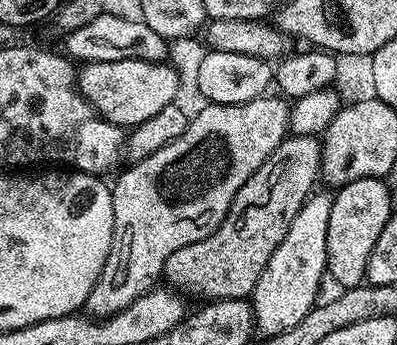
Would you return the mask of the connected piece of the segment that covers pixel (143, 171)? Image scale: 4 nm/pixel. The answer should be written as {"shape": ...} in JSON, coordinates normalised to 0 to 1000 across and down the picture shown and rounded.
{"shape":[[[657,278],[620,301],[587,307],[506,304],[506,319],[476,339],[469,383],[458,383],[448,406],[418,417],[418,429],[398,429],[398,441],[353,470],[332,470],[325,493],[305,490],[290,507],[292,528],[280,530],[287,684],[277,742],[267,742],[267,765],[217,878],[219,907],[229,919],[275,922],[307,904],[307,893],[327,893],[348,858],[406,814],[418,754],[428,754],[448,719],[519,696],[519,684],[529,684],[529,672],[559,649],[589,568],[599,568],[599,545],[610,545],[610,533],[620,533],[620,522],[630,522],[630,510],[640,510],[640,499],[660,487],[665,467],[698,435],[705,414],[728,397],[728,299],[713,281],[685,281]]]}

